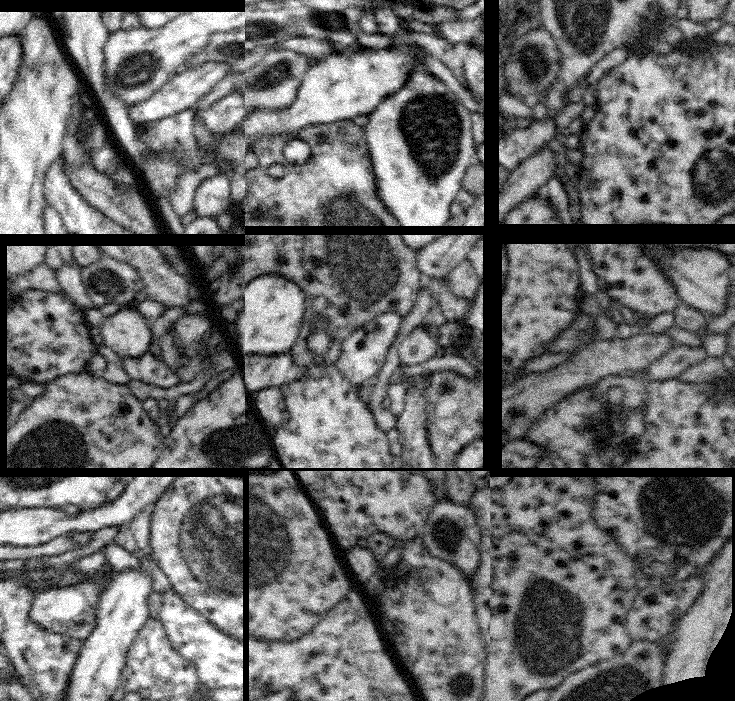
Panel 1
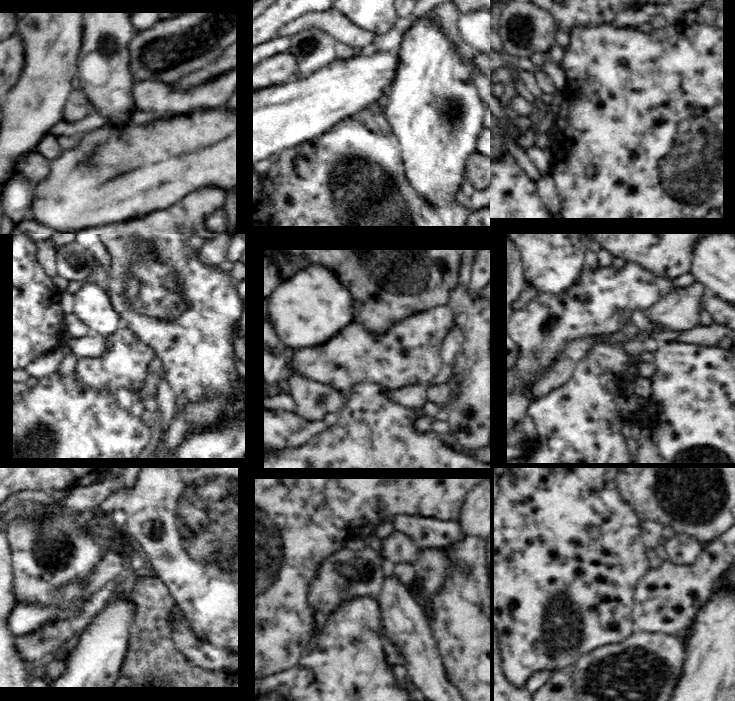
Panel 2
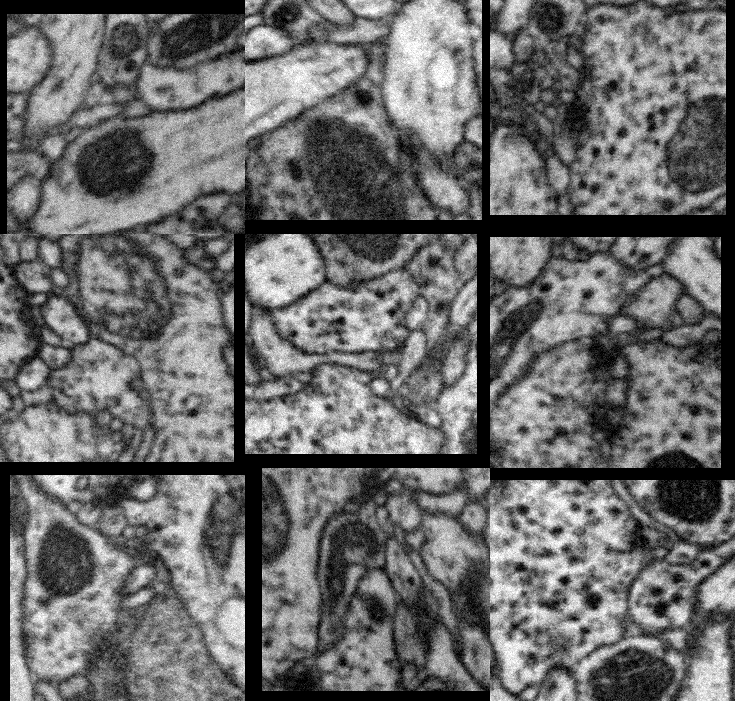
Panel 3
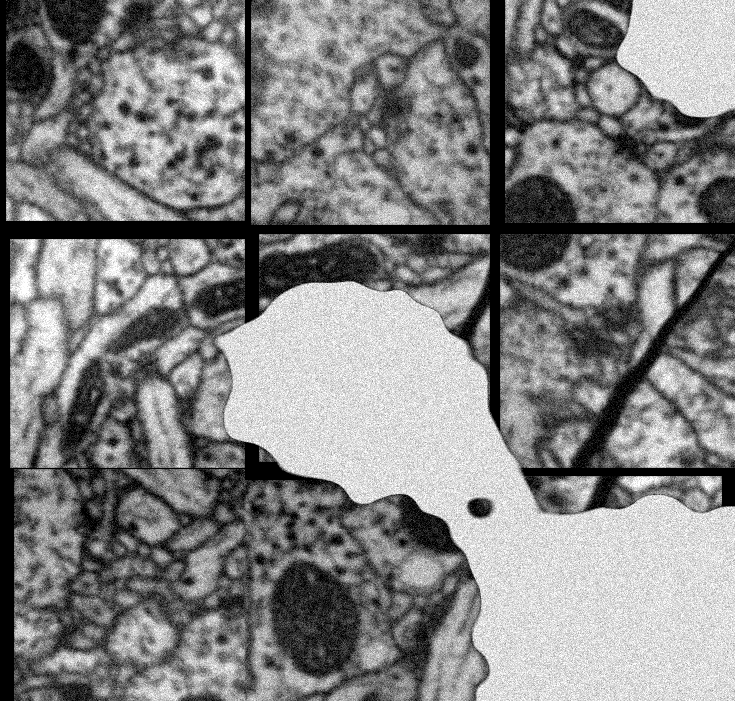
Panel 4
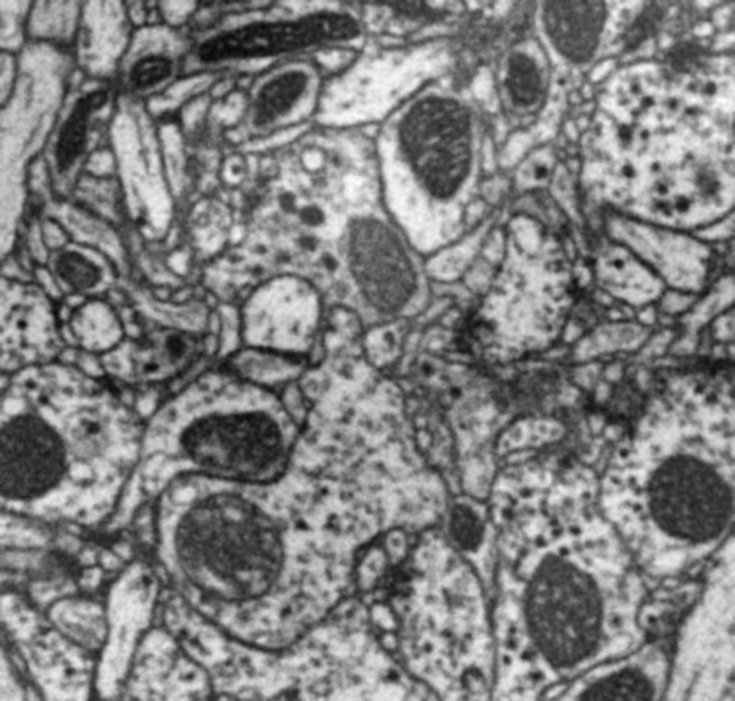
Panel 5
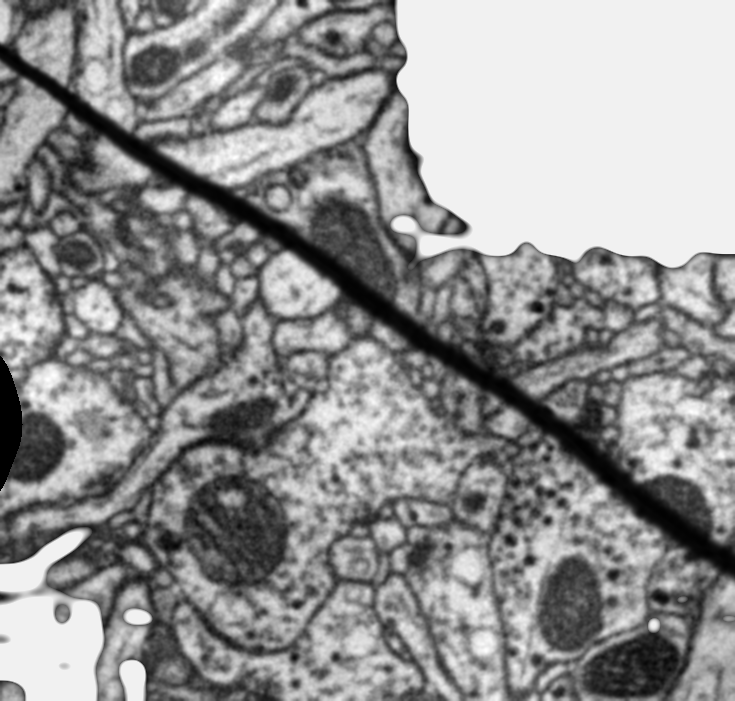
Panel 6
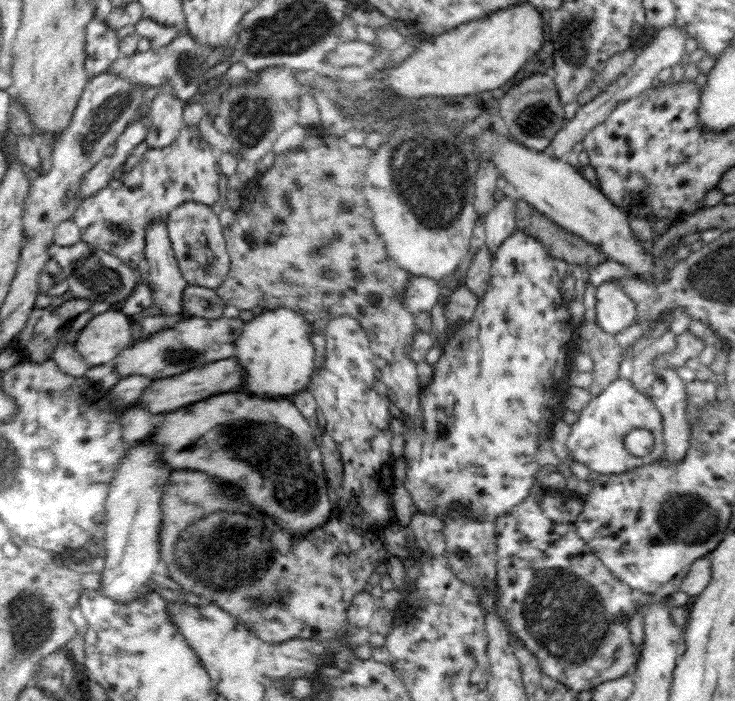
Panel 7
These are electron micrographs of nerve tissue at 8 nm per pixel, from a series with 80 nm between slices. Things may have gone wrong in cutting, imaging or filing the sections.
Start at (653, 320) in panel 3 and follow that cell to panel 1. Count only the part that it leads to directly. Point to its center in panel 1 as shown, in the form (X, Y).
(459, 413)

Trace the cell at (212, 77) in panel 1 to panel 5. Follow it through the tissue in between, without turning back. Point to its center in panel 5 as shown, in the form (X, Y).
(162, 107)

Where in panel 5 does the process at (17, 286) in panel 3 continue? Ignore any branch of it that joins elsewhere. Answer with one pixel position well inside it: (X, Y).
(15, 325)

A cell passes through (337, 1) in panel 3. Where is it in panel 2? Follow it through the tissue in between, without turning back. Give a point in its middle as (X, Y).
(338, 26)

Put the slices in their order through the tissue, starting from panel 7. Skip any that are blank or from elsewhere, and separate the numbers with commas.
7, 4, 5, 1, 6, 2, 3

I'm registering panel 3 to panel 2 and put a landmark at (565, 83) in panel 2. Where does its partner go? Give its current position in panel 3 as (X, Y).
(587, 73)

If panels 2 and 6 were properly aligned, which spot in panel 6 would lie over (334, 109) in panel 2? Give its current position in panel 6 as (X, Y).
(312, 139)

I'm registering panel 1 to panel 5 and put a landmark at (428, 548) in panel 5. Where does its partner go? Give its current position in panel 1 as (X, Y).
(411, 560)

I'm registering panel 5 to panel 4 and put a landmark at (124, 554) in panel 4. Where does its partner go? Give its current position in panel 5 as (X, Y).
(609, 325)

